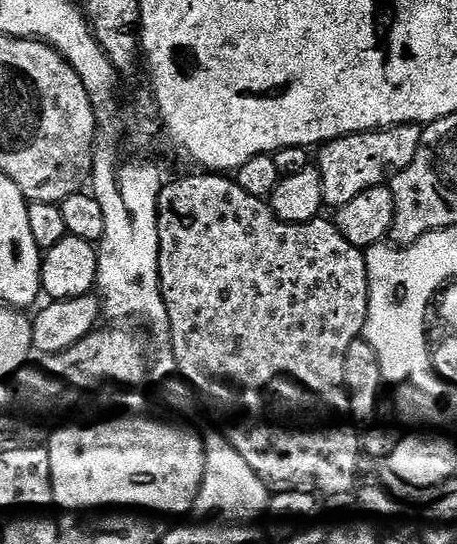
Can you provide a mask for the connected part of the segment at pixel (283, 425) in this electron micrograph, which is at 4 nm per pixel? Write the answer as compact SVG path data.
M219 172L202 173L179 178L176 182L168 181L159 197L159 293L163 295L171 321L171 351L177 360L179 374L197 395L198 401L207 405L208 412L219 425L216 427L227 437L229 444L245 456L245 464L249 464L264 482L276 482L279 488L314 488L320 495L347 494L359 478L361 438L357 430L355 434L356 427L349 421L349 400L343 389L343 377L345 352L349 352L349 344L362 335L363 325L367 322L369 276L366 253L349 244L334 221L327 219L326 222L326 217L320 216L305 224L280 222L264 199L249 196L245 188L235 183L234 177Z

